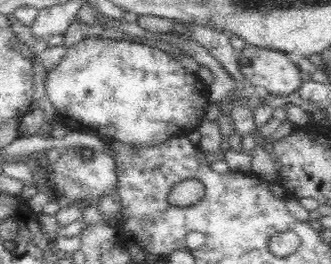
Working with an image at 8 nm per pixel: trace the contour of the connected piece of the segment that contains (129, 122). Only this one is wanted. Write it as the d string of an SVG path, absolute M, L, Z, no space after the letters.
M102 37L80 40L68 49L61 63L47 74L44 87L59 122L70 130L93 134L103 142L115 140L135 147L160 145L167 139L197 130L203 108L209 104L208 86L199 76L187 72L173 54L142 43Z

